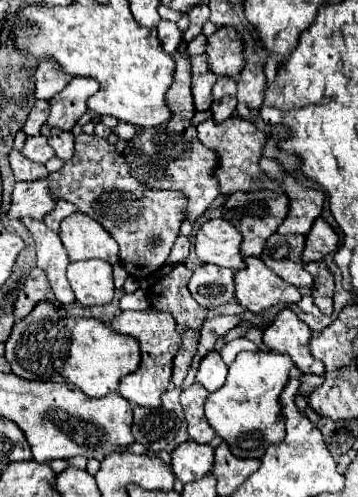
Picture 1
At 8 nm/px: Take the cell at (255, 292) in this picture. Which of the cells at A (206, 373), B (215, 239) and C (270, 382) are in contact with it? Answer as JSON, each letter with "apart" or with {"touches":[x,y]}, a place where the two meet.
{"A":"apart","B":{"touches":[243,265]},"C":"apart"}

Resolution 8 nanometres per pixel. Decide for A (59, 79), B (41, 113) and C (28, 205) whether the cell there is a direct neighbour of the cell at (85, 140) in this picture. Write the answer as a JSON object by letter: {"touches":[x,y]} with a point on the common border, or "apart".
{"A":"apart","B":"apart","C":{"touches":[51,189]}}

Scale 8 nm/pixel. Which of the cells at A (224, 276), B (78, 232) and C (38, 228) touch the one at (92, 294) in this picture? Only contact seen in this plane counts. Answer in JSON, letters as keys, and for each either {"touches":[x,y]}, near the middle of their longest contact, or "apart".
{"A":"apart","B":{"touches":[92,258]},"C":{"touches":[69,283]}}

